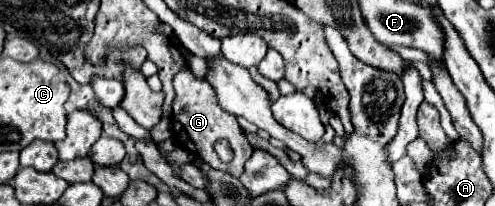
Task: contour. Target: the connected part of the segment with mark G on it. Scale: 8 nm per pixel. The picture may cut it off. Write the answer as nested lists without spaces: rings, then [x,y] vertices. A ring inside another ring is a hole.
[[[190,68],[178,72],[174,76],[174,90],[176,90],[176,98],[174,98],[174,114],[172,114],[172,132],[174,132],[174,138],[176,142],[188,150],[190,154],[194,154],[196,158],[208,162],[212,168],[216,170],[224,170],[224,172],[230,172],[232,176],[240,176],[242,170],[244,170],[244,164],[246,160],[252,156],[254,148],[248,144],[248,140],[244,138],[238,122],[236,122],[236,116],[228,114],[226,110],[220,108],[218,104],[218,98],[216,98],[216,92],[212,90],[212,86],[206,82],[206,80],[198,80]],[[216,140],[228,140],[232,150],[234,150],[234,160],[230,164],[224,164],[216,152],[214,152],[214,142]]]

